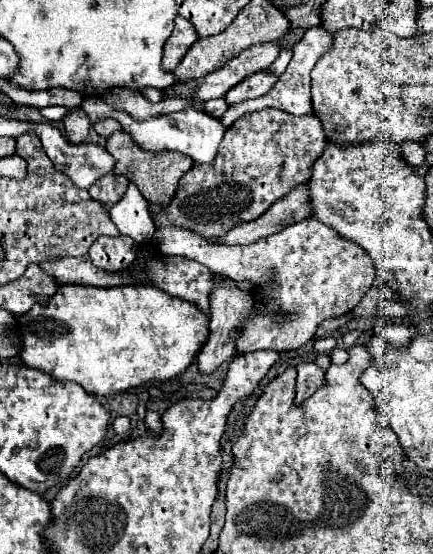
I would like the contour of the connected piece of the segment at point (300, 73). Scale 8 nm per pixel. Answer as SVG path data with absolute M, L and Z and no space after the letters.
M308 28L306 34L304 34L304 38L294 46L294 56L292 56L286 72L284 72L284 74L278 78L278 82L274 84L274 88L272 88L268 94L260 96L260 98L252 98L252 100L246 100L246 102L228 106L228 110L226 110L226 114L220 118L220 122L228 128L228 126L232 126L240 116L244 116L244 114L248 114L248 112L254 112L254 110L262 110L262 108L278 108L296 116L312 113L312 86L310 86L310 84L312 84L312 78L310 78L310 72L312 72L316 60L326 52L326 48L330 46L330 42L332 42L332 34L324 32L322 28Z

